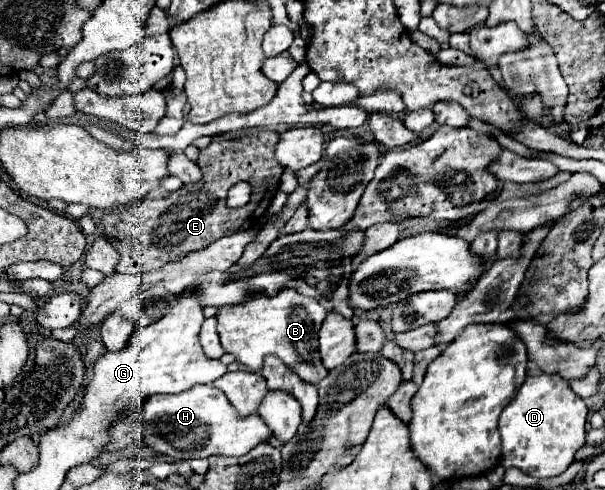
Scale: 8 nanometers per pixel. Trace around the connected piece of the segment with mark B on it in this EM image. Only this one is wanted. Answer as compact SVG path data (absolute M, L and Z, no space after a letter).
M291 288L281 289L275 297L265 293L251 293L243 303L225 305L225 311L217 311L217 331L225 353L237 357L237 361L251 371L261 371L261 363L267 355L277 355L307 383L319 385L329 373L317 351L317 333L327 315L327 309L319 301L299 295Z

